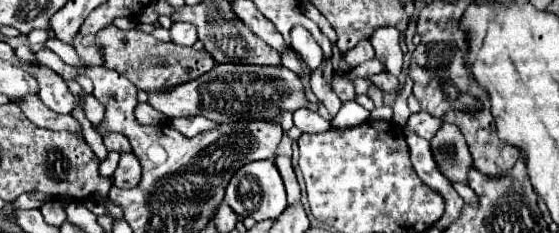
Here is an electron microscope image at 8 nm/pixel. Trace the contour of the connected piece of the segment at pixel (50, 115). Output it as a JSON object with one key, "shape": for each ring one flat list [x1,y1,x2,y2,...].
{"shape":[[39,95,33,97,25,97,25,101,19,101,19,107,23,109,23,113,29,117,29,121,33,121,39,127,45,129,67,129,67,131,81,131,79,123,71,117,71,115,59,115,55,111,51,111,49,107,45,107,45,103,41,101]]}

